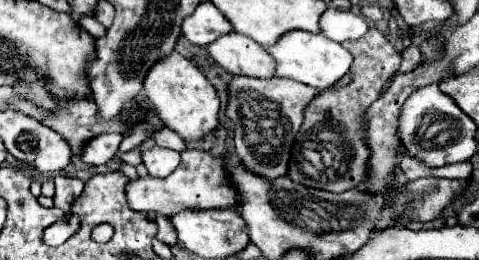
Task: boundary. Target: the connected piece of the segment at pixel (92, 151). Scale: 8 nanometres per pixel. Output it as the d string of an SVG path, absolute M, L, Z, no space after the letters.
M121 133L95 135L93 139L89 139L85 143L85 147L81 149L79 159L87 165L105 165L117 153L117 147L119 147L121 139L123 139Z

